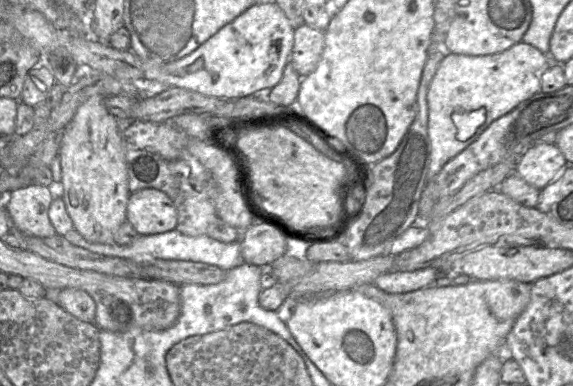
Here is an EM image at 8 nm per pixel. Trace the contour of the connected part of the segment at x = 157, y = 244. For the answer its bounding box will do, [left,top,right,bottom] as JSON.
[64,229,243,271]

